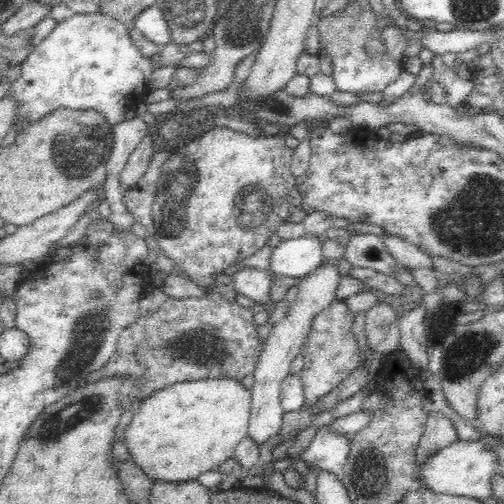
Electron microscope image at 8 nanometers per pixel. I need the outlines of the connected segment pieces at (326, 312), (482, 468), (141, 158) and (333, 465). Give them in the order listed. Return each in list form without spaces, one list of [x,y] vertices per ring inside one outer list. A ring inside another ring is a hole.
[[[338,298],[314,317],[302,350],[304,366],[298,373],[305,393],[304,405],[301,408],[316,405],[360,366],[360,348],[352,333],[354,317],[344,300],[340,301]]]
[[[491,437],[472,441],[458,439],[434,452],[434,456],[430,456],[424,464],[420,464],[418,470],[424,489],[434,493],[476,498],[480,501],[492,499],[490,482],[494,478],[494,468],[497,467],[500,456],[499,447],[492,448],[492,443]]]
[[[151,129],[139,142],[139,145],[135,148],[135,152],[129,157],[128,163],[124,166],[124,170],[120,172],[122,192],[130,188],[130,186],[134,186],[142,178],[154,154],[154,138],[152,138]]]
[[[328,425],[322,426],[316,430],[308,448],[301,454],[301,459],[289,456],[276,460],[274,468],[283,472],[292,466],[294,459],[297,459],[305,462],[308,467],[316,466],[339,475],[350,452],[350,438],[333,432]]]

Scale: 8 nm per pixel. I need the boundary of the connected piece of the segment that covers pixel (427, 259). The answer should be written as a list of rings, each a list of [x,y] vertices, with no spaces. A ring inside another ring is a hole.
[[[392,235],[382,236],[382,241],[386,249],[390,251],[392,262],[395,264],[403,264],[408,269],[433,268],[432,257],[415,244]]]

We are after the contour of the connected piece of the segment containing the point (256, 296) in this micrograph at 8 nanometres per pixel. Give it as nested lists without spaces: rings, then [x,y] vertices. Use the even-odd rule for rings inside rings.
[[[242,267],[233,274],[230,284],[237,294],[242,294],[254,300],[256,304],[264,306],[263,309],[266,309],[268,316],[274,312],[276,303],[268,297],[272,281],[266,271],[255,267]]]

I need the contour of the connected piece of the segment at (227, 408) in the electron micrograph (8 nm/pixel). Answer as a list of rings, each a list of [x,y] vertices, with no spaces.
[[[230,378],[181,381],[154,392],[144,400],[138,414],[124,431],[125,445],[138,468],[152,479],[164,482],[191,481],[208,470],[218,470],[228,458],[233,458],[237,444],[247,436],[251,414],[251,392],[241,382]]]

